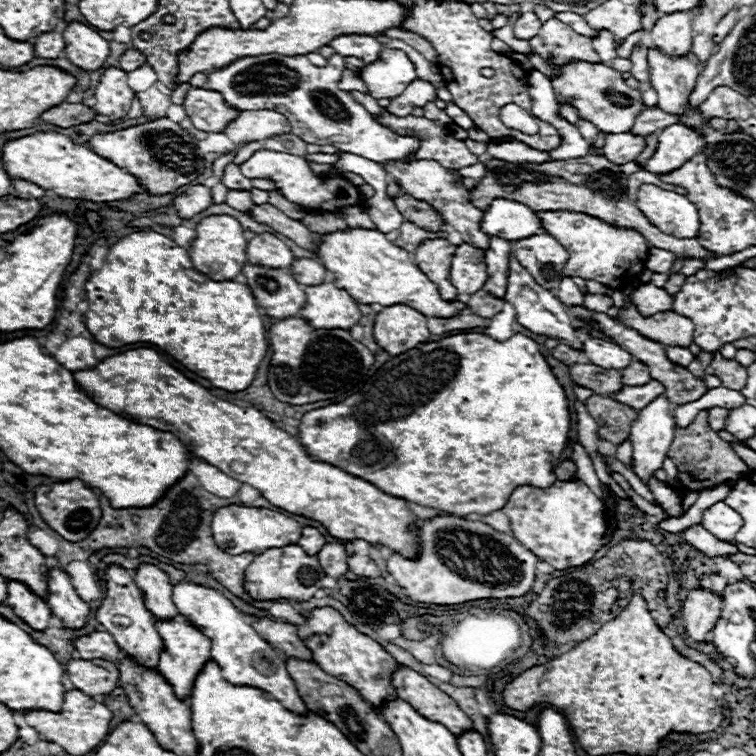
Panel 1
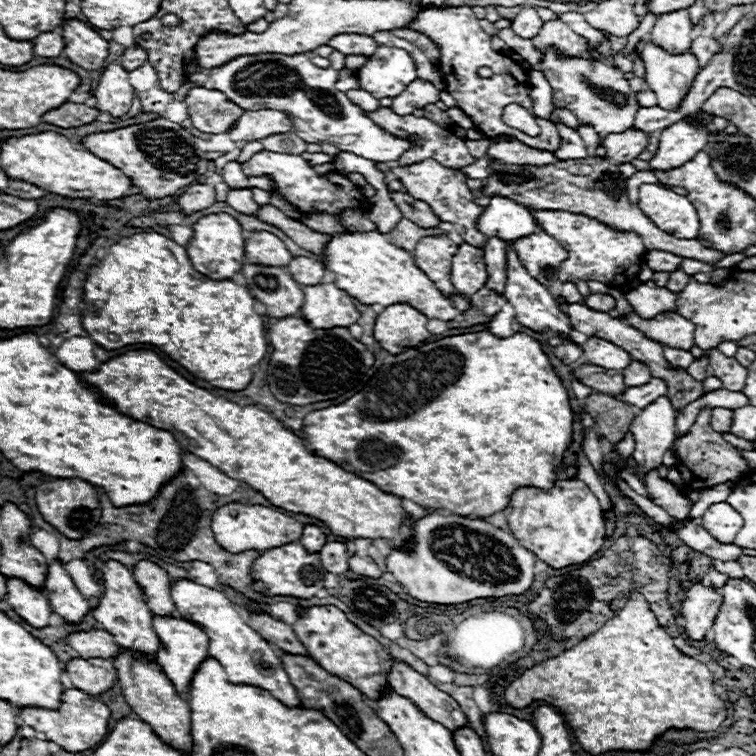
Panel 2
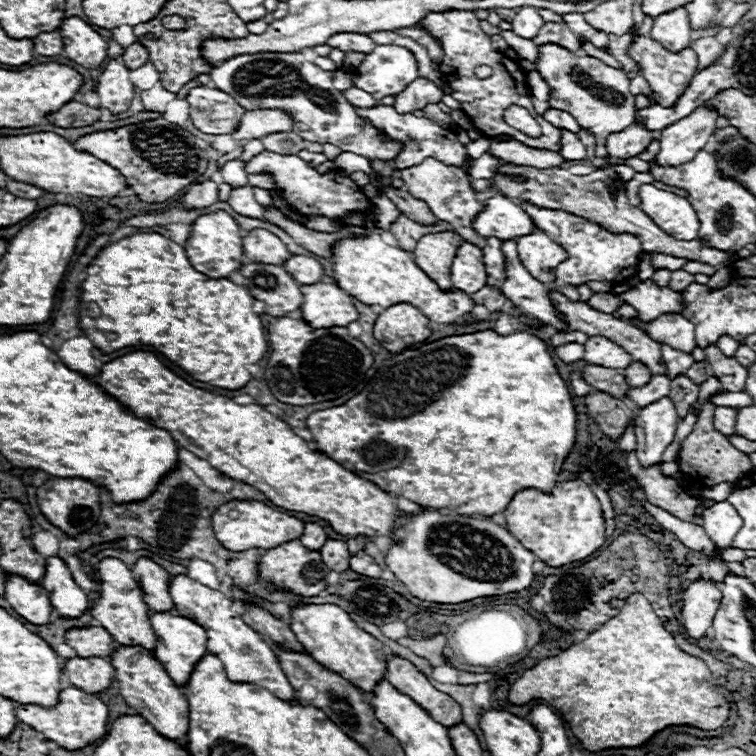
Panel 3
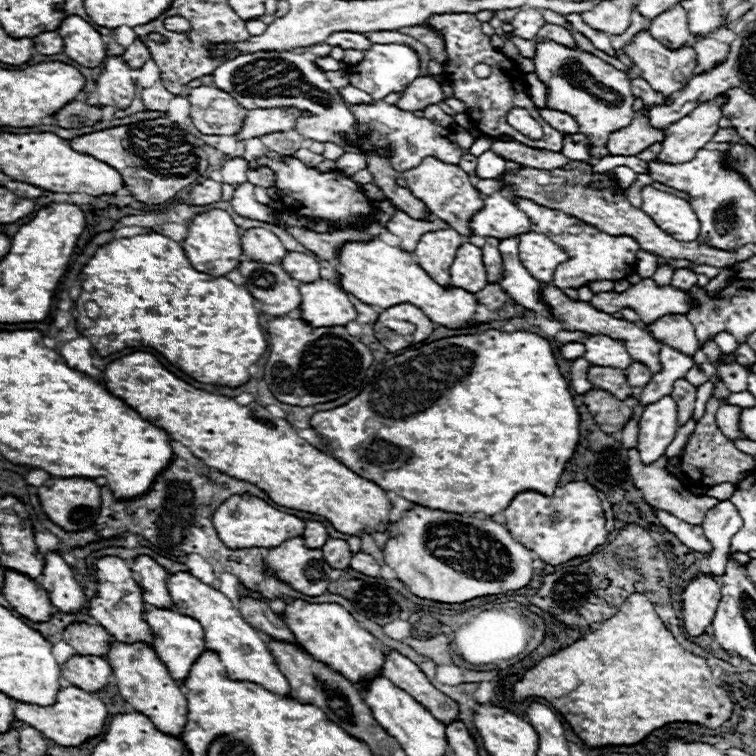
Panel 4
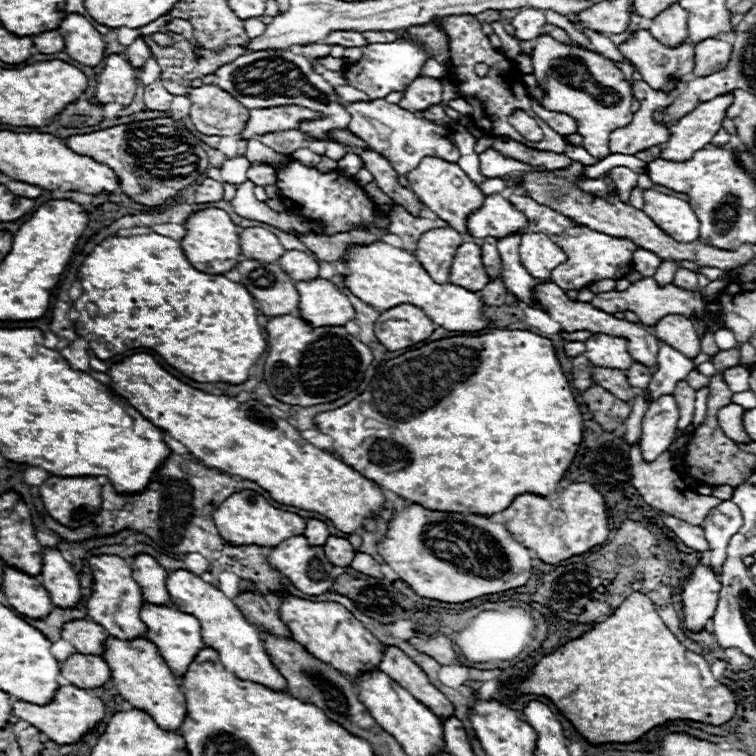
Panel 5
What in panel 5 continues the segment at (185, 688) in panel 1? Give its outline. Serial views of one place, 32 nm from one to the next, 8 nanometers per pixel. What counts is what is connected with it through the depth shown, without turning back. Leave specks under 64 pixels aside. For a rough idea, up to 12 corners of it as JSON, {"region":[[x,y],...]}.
{"region":[[144,602],[142,622],[172,672],[204,648],[200,624],[174,606]]}

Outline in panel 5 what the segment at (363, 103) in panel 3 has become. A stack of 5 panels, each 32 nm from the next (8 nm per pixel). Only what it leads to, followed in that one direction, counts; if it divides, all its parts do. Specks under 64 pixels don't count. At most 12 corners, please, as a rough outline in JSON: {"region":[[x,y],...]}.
{"region":[[348,85],[335,92],[346,103],[370,100],[366,93]]}

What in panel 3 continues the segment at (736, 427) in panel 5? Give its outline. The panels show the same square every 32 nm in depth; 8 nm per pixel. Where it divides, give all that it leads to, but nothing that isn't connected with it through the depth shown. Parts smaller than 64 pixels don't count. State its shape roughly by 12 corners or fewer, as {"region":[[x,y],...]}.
{"region":[[720,406],[714,426],[724,436],[736,436],[738,408]]}

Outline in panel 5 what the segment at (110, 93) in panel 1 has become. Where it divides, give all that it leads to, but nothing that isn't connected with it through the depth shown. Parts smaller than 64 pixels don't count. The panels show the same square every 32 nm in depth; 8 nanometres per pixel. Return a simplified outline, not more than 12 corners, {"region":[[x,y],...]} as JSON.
{"region":[[110,54],[98,76],[100,104],[130,102],[134,66]]}

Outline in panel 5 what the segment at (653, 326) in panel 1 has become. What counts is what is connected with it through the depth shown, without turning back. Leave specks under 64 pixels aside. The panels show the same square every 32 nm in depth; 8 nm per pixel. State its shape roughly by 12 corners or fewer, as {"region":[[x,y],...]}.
{"region":[[666,316],[654,336],[684,356],[700,354],[694,324],[684,316]]}

